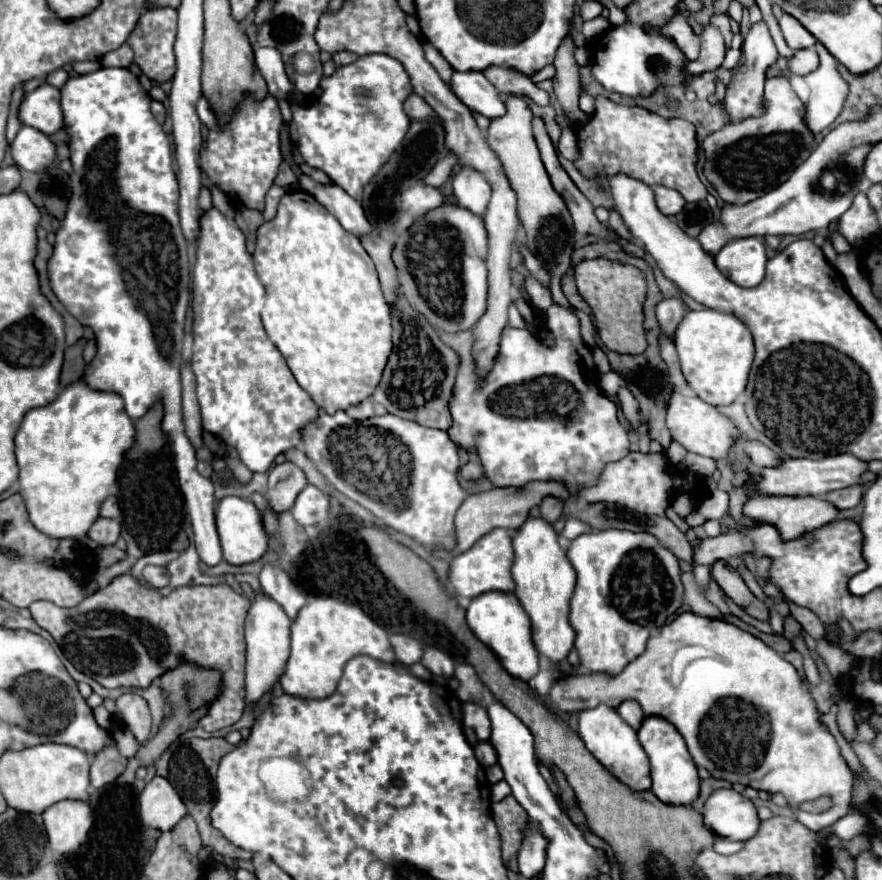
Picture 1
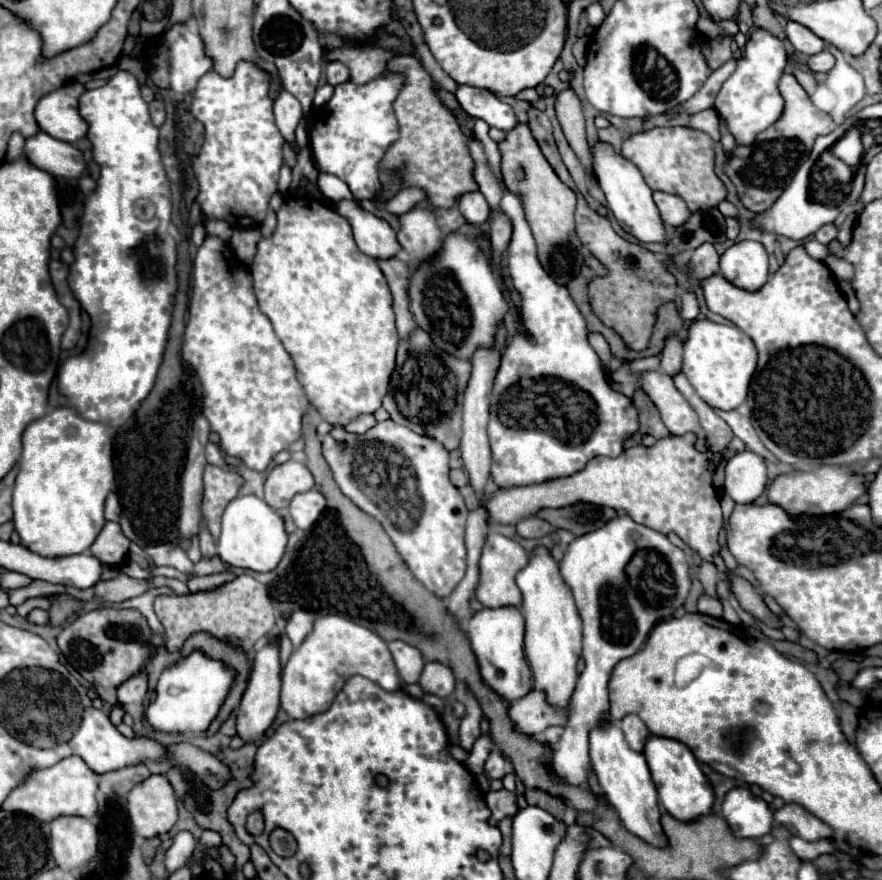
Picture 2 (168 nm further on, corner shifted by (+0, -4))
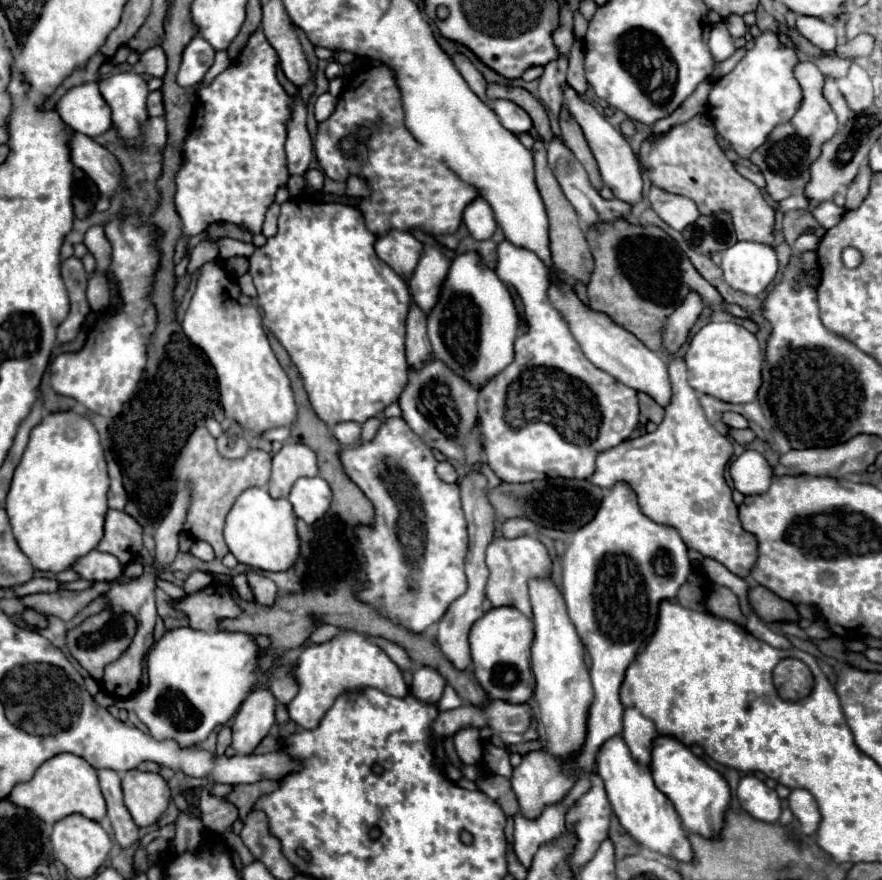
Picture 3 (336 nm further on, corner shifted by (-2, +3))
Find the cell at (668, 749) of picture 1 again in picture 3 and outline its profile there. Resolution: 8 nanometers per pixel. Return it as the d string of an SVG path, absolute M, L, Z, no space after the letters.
M657 736L653 740L651 774L655 786L673 802L683 826L689 832L697 832L707 838L719 834L731 794L725 778L717 770L707 766L703 760L699 760L685 744L681 744L673 736Z

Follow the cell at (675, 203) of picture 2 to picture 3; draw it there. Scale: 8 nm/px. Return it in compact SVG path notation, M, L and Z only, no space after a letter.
M651 186L649 202L651 208L659 214L659 218L665 220L675 230L683 230L687 224L693 224L699 218L699 210L693 200L665 192L657 186Z

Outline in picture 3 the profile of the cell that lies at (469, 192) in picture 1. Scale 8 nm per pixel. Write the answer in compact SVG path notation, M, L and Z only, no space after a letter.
M477 196L471 204L467 204L467 208L463 212L463 222L467 224L469 234L475 240L491 238L495 228L497 228L497 222L495 222L495 216L491 212L491 206L481 196Z

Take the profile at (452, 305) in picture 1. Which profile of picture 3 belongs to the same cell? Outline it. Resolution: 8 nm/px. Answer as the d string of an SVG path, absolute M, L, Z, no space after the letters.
M477 252L455 254L447 278L441 284L439 300L427 314L433 354L455 374L463 376L475 388L481 388L511 364L517 322L519 316L513 298L499 276L495 276L495 270L491 270Z

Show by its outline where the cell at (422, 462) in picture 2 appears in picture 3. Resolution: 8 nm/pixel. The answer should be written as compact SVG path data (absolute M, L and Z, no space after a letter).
M387 418L381 428L377 430L375 438L369 440L369 442L357 442L357 444L351 444L351 446L343 446L341 452L339 452L339 460L343 464L343 472L347 474L347 478L351 478L361 490L363 494L371 500L373 508L375 508L375 524L373 526L361 526L357 528L357 548L361 550L363 554L363 570L361 570L361 578L369 580L369 588L361 590L359 592L359 600L379 608L379 612L399 624L403 624L405 628L409 628L411 632L425 632L427 626L431 626L433 622L437 622L447 606L459 598L465 590L467 590L467 578L465 578L465 554L467 554L467 522L465 522L465 516L463 516L463 508L461 508L461 498L459 498L459 486L457 484L447 484L443 480L439 480L437 472L435 472L435 466L437 466L437 460L433 456L433 450L431 446L423 444L423 440L419 440L419 436L415 436L415 432L411 432L411 428L405 424L403 418Z

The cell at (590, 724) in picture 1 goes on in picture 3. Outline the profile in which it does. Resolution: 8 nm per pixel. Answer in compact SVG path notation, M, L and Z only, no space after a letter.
M613 736L611 740L607 740L601 746L601 750L597 754L597 774L605 782L607 798L611 802L611 808L617 814L621 826L639 844L643 844L651 852L657 852L657 854L673 858L673 860L689 862L693 858L691 844L687 840L687 834L679 822L679 816L677 816L671 800L667 800L667 796L663 796L663 792L659 792L655 788L649 766L633 760L633 756L621 736Z

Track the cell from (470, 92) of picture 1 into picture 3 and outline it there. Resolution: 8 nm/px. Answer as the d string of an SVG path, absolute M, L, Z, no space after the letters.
M493 100L493 112L499 116L499 122L513 134L529 132L533 128L527 112L509 100Z

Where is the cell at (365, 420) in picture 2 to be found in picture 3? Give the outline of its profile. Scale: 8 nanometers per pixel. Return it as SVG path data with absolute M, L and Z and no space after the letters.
M377 416L369 418L367 422L363 422L363 434L361 434L361 440L371 440L371 438L375 436L375 432L377 432L379 424L381 424L381 420L379 420Z

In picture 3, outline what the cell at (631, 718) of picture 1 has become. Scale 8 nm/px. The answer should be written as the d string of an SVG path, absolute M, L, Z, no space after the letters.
M625 708L621 738L625 740L637 762L641 764L651 762L651 744L655 736L657 736L655 724L651 724L647 716L643 716L637 708Z

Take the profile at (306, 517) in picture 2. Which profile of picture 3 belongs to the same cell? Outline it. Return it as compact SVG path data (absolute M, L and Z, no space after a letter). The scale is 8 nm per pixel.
M319 476L299 478L291 488L289 502L293 504L297 518L305 520L307 524L313 524L315 520L319 520L329 510L331 488Z

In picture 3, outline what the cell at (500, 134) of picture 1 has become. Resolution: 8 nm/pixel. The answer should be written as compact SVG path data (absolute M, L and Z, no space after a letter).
M535 140L533 144L533 156L535 156L535 180L537 180L537 188L543 196L545 208L547 208L547 216L549 216L549 248L551 248L551 260L553 266L561 272L565 272L569 278L573 278L575 282L589 282L589 274L593 270L593 256L589 250L589 244L585 240L585 234L581 230L579 224L579 216L575 216L575 208L571 208L571 202L567 200L567 196L563 196L563 190L559 188L559 182L555 180L551 168L547 168L547 148L541 140Z

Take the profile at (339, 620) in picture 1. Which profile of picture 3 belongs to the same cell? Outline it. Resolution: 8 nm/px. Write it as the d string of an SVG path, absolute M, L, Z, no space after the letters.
M341 630L341 634L337 634L329 642L311 644L303 648L295 664L293 676L299 686L299 692L287 704L287 710L289 710L289 718L305 730L317 728L319 720L333 706L335 698L343 692L353 692L373 686L383 690L385 694L399 698L409 694L409 688L403 680L399 666L377 644L373 644L367 634L355 630Z

